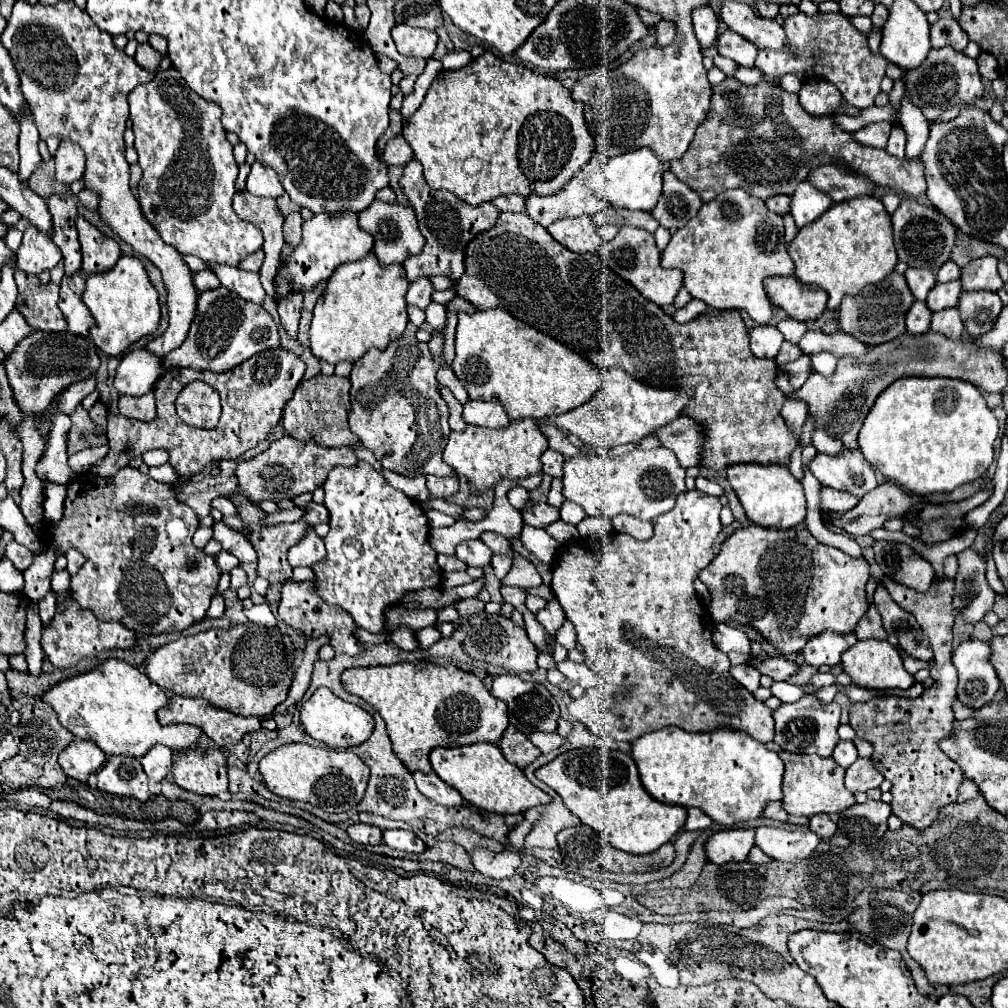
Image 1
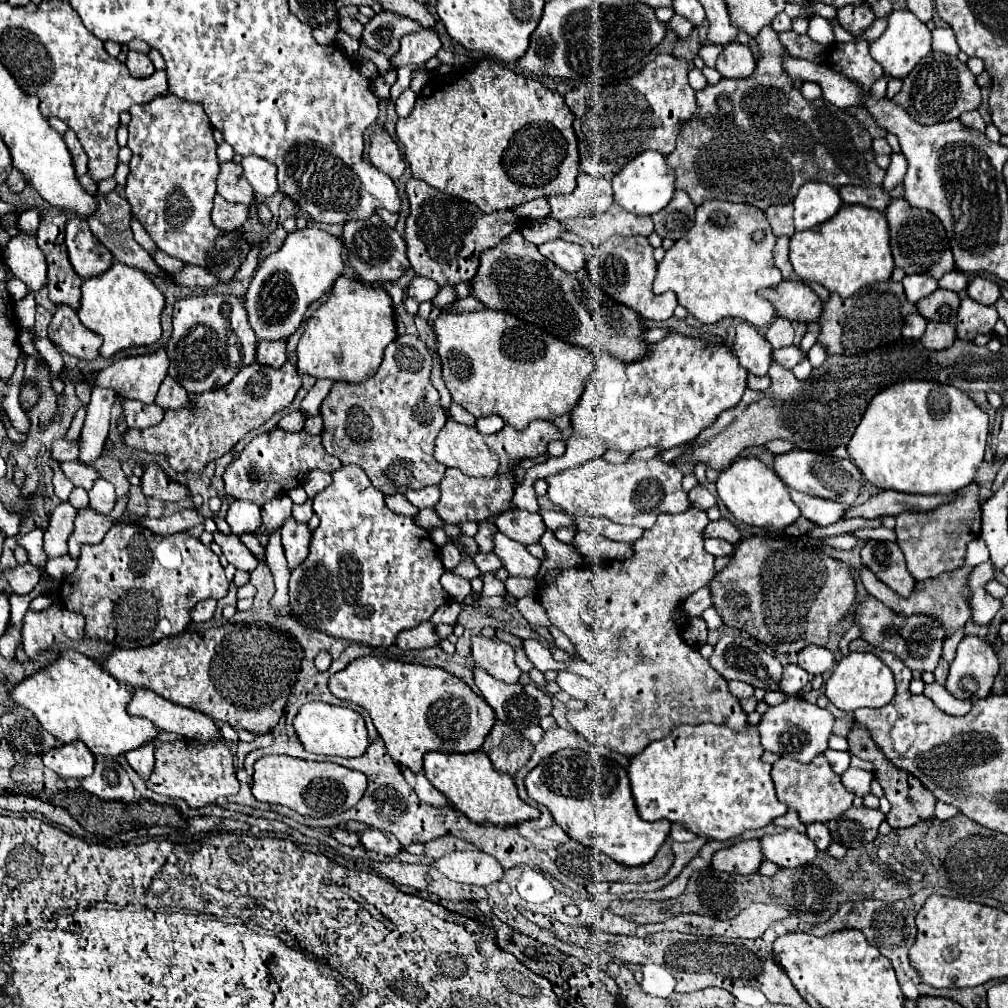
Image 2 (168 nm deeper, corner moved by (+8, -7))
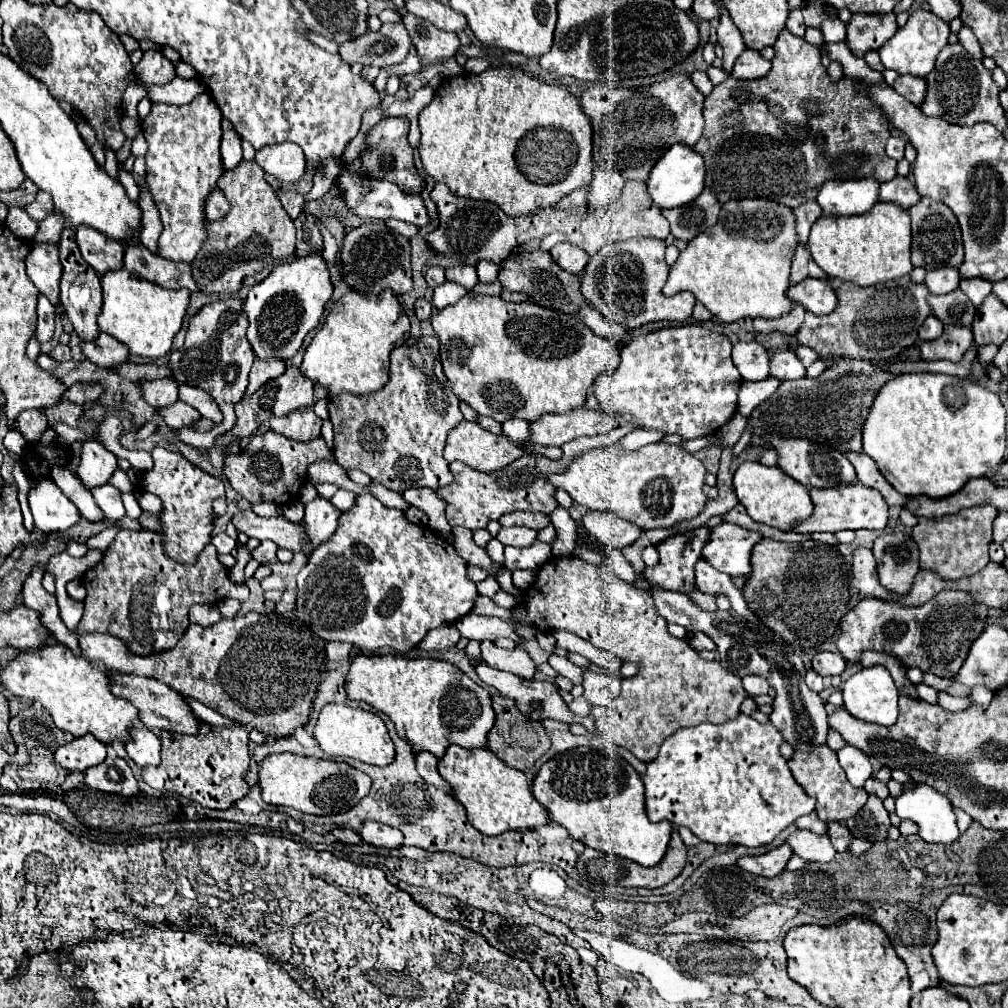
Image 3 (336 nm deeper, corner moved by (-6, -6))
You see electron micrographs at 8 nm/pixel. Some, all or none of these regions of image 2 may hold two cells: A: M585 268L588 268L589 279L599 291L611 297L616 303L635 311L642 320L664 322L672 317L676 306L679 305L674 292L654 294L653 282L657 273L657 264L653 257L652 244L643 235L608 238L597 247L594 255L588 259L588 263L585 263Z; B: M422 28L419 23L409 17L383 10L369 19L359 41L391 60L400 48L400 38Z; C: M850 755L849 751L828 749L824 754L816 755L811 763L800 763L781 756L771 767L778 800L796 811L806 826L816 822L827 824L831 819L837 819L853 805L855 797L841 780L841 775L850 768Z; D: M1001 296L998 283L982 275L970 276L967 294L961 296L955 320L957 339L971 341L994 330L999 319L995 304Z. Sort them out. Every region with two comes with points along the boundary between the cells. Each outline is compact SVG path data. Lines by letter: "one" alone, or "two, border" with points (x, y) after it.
A: one
B: one
C: two, border (824, 754), (829, 766), (840, 776)
D: two, border (967, 294), (968, 297), (982, 304), (992, 304), (994, 306)

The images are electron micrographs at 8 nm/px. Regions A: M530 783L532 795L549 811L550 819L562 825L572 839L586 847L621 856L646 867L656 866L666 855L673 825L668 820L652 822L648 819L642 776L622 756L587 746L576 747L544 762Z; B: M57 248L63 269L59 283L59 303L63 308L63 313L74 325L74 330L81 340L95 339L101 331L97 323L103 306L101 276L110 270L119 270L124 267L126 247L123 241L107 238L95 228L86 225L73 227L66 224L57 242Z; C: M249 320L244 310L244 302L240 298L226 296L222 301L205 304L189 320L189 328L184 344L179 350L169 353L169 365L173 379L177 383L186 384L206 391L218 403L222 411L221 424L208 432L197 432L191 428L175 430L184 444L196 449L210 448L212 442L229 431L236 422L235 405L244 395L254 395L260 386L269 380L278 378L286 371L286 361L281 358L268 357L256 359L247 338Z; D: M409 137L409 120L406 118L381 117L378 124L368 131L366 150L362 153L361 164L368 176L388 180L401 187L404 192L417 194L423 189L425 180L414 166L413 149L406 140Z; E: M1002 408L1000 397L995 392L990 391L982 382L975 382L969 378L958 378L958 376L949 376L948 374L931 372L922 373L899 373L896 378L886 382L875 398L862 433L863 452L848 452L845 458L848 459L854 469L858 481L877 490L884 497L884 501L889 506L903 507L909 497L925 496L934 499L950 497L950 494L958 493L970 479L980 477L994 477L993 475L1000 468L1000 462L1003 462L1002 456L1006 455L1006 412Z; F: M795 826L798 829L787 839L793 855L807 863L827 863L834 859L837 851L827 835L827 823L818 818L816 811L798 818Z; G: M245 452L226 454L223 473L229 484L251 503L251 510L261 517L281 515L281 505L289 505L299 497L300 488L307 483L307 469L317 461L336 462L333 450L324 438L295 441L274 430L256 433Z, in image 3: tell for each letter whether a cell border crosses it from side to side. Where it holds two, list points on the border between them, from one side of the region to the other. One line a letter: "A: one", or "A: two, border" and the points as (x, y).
A: one
B: two, border (75, 227), (74, 241), (78, 246), (81, 257), (100, 277)
C: two, border (256, 359), (249, 369), (246, 394)
D: one
E: two, border (863, 450), (875, 463), (881, 475), (907, 498)
F: two, border (798, 829), (809, 829), (820, 834), (826, 834)
G: two, border (251, 504), (266, 500), (280, 505)

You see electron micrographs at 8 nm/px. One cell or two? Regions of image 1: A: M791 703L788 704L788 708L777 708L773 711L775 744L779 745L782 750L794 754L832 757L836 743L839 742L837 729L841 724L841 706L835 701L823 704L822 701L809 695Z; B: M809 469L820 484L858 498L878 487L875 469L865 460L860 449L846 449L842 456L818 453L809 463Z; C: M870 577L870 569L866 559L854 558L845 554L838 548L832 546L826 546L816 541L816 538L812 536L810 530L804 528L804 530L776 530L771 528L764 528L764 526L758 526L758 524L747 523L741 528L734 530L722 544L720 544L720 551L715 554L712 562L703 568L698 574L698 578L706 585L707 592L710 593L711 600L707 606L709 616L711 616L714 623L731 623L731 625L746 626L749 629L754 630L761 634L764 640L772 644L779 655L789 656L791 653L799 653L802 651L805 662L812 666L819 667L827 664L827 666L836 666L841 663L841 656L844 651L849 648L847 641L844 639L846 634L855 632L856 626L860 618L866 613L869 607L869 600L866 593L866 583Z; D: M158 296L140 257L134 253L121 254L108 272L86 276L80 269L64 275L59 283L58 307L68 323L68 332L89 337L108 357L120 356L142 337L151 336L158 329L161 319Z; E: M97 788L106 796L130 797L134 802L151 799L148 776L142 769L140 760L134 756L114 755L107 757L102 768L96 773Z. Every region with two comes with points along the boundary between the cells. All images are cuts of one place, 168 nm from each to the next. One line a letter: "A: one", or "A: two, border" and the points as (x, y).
A: one
B: one
C: two, border (844, 635), (830, 630), (822, 631), (818, 635), (814, 635), (803, 646), (802, 650)
D: two, border (86, 276), (81, 299), (92, 318), (92, 323), (88, 327), (89, 336)
E: one

